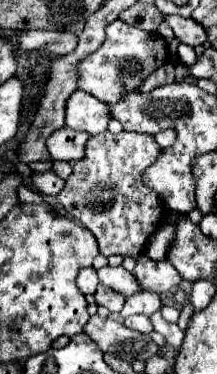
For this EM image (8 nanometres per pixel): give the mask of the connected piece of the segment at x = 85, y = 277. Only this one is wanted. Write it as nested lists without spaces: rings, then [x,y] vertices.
[[[85,267],[79,271],[77,275],[77,285],[79,289],[87,295],[87,293],[95,293],[97,285],[99,285],[99,279],[97,279],[97,271],[93,267]]]

